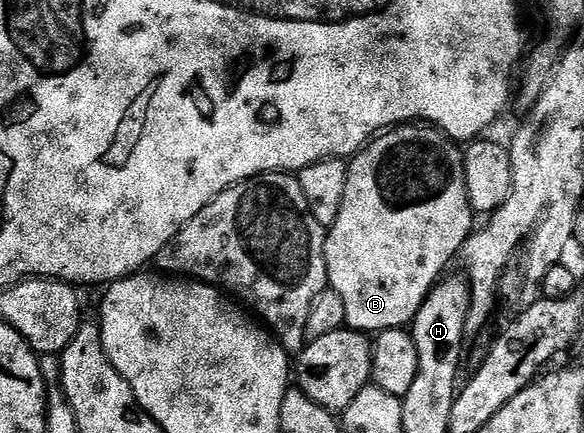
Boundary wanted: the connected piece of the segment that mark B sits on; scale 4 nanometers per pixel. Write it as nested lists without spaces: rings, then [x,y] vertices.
[[[414,121],[408,125],[398,125],[376,136],[368,145],[352,156],[349,163],[347,189],[343,189],[343,205],[339,209],[339,217],[335,217],[335,225],[328,228],[325,236],[325,260],[329,274],[329,287],[339,297],[343,297],[345,306],[345,327],[350,331],[380,333],[393,327],[408,328],[419,313],[423,301],[429,292],[437,286],[445,266],[460,252],[474,230],[475,212],[467,197],[467,181],[465,180],[465,157],[462,148],[454,140],[448,139],[444,133],[432,125],[422,125]]]

